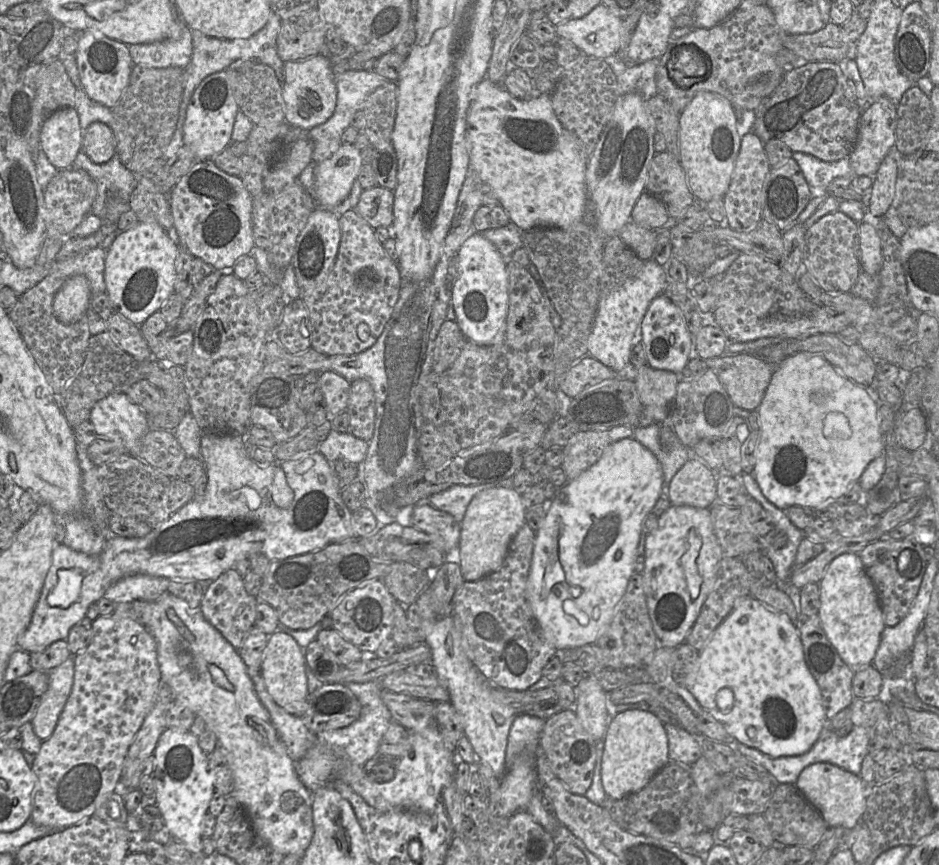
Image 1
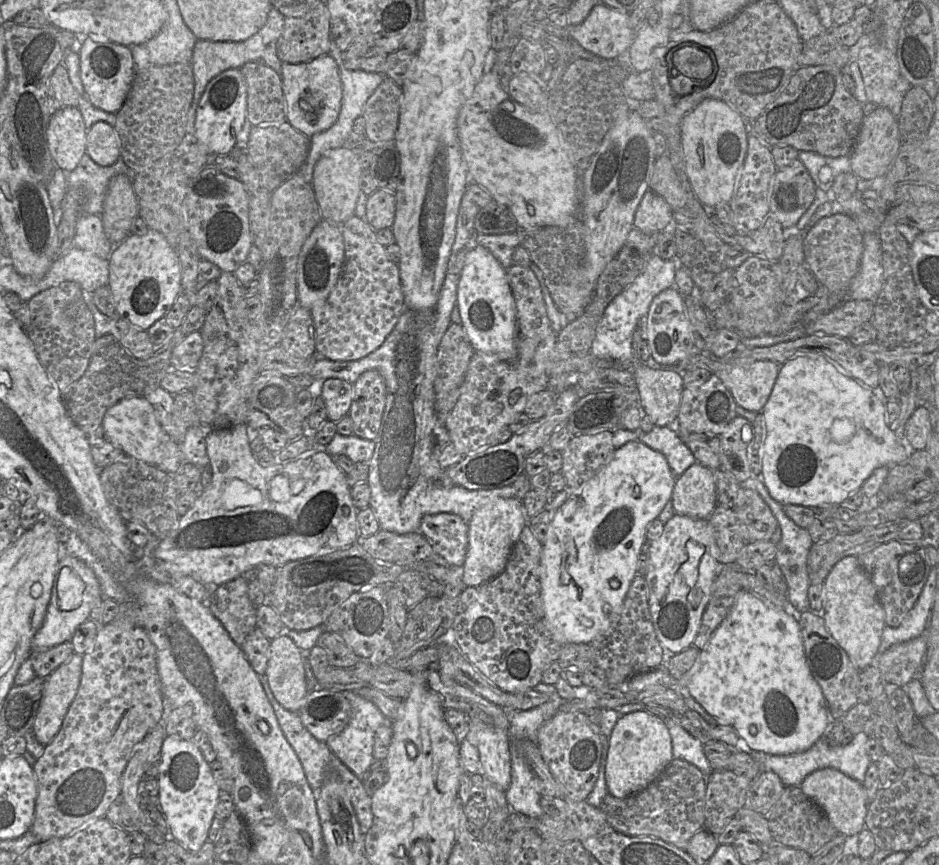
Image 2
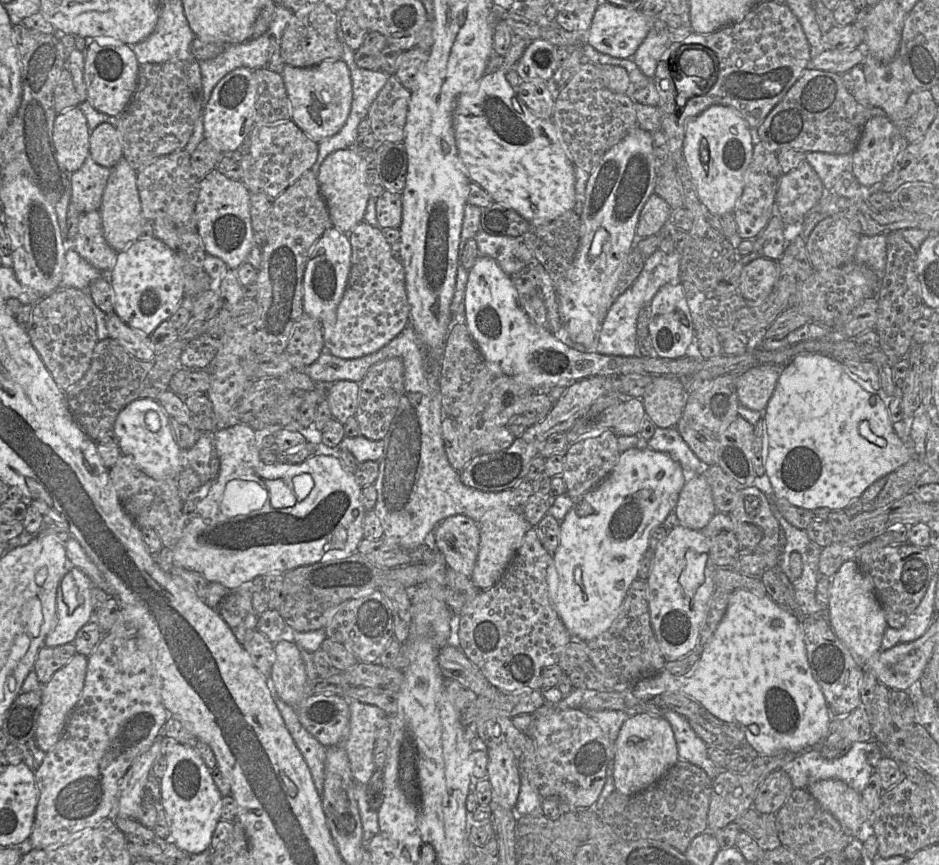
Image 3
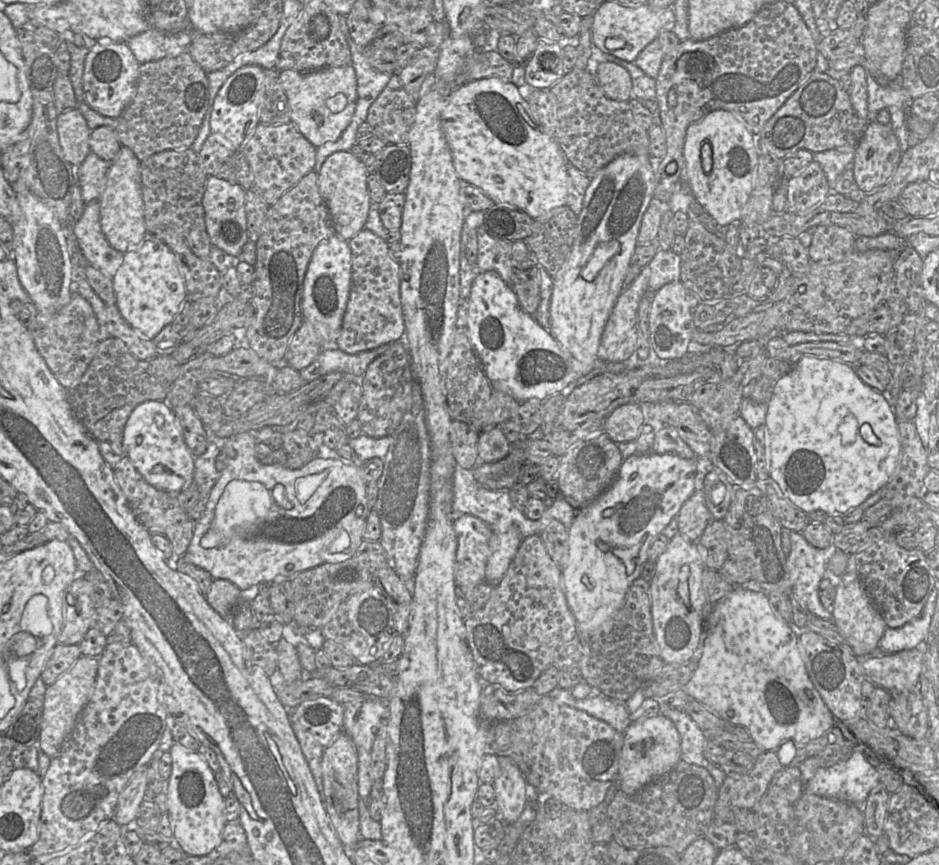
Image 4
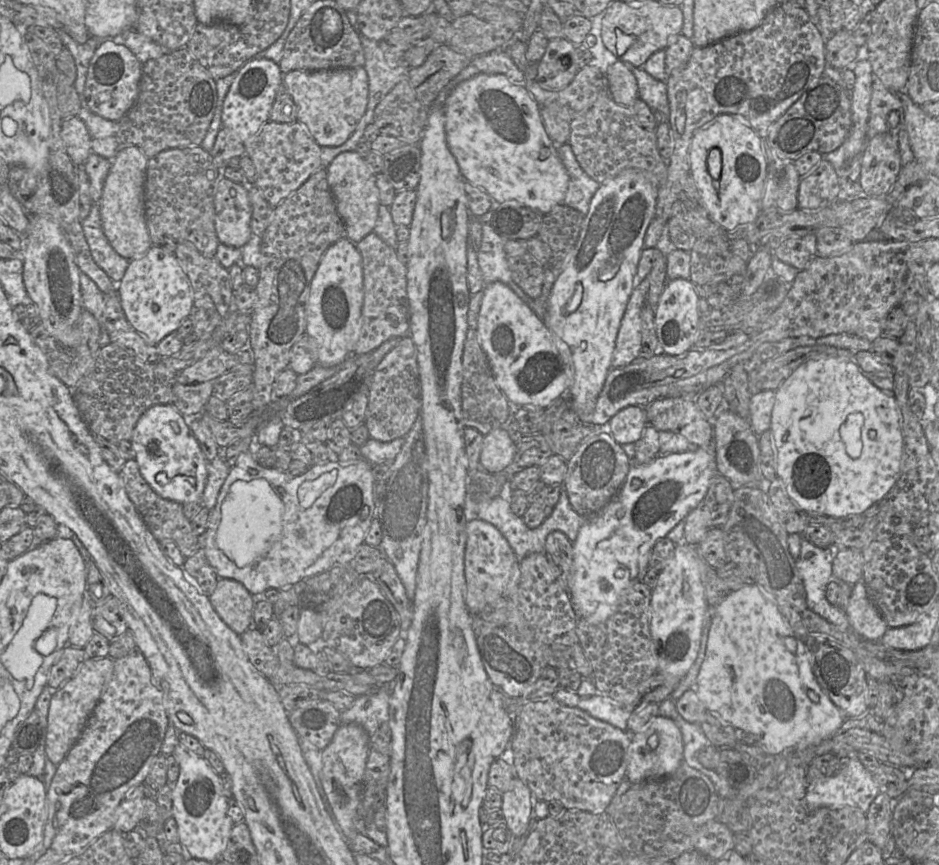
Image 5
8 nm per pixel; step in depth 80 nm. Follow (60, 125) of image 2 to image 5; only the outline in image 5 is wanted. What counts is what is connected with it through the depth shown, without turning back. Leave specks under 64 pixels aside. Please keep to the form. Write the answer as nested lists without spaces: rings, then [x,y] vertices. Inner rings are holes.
[[[78,116],[63,120],[61,138],[73,164],[75,166],[83,165],[92,153],[92,138],[84,122]]]

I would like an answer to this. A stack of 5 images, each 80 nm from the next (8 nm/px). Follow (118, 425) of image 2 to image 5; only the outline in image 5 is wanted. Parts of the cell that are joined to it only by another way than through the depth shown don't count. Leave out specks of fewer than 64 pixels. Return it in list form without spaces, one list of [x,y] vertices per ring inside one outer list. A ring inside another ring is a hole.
[[[154,405],[146,410],[130,439],[139,471],[162,498],[180,504],[201,502],[207,482],[207,460],[182,414],[172,405]]]

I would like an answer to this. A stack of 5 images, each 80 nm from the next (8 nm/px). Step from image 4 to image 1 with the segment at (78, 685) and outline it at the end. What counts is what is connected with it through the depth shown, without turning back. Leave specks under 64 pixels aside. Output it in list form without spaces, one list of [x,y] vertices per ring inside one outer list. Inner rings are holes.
[[[69,657],[49,672],[49,685],[32,719],[36,736],[47,740],[55,730],[74,681],[74,658]]]

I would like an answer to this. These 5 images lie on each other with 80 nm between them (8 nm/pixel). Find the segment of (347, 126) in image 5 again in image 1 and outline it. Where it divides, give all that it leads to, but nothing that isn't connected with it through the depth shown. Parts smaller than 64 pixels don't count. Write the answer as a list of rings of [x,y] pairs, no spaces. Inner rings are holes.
[[[315,55],[307,59],[285,62],[282,97],[285,121],[299,132],[308,132],[325,123],[334,113],[337,103],[336,78],[329,57]]]

